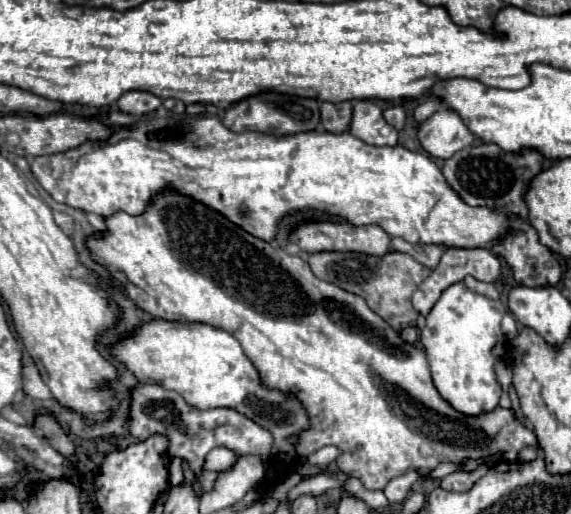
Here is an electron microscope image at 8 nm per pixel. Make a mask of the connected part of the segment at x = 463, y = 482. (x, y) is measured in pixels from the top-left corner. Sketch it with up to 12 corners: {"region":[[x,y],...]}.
{"region":[[489,466],[475,472],[453,472],[441,480],[449,492],[467,492],[489,472]]}

